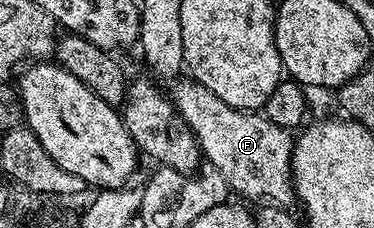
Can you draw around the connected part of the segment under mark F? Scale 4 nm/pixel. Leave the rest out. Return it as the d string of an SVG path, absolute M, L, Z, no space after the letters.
M181 79L179 81L181 84L173 92L170 92L170 99L175 104L176 111L180 113L180 117L188 123L190 130L196 136L203 159L220 172L229 189L235 195L237 192L238 195L245 196L248 200L260 200L256 202L264 206L288 206L288 203L293 203L293 133L289 129L274 126L274 122L270 122L259 111L235 108L222 102L222 98L218 98L218 94L206 90L206 86L202 86L197 80L184 79Z

